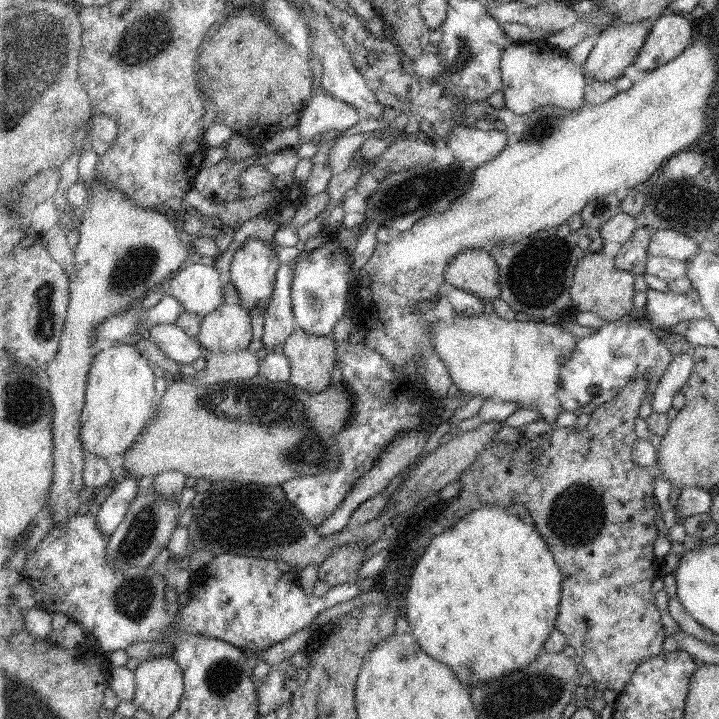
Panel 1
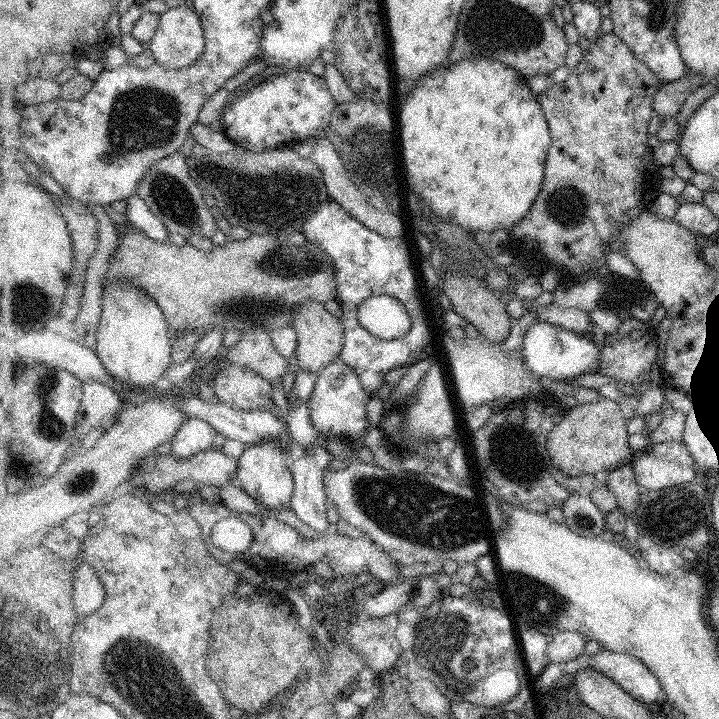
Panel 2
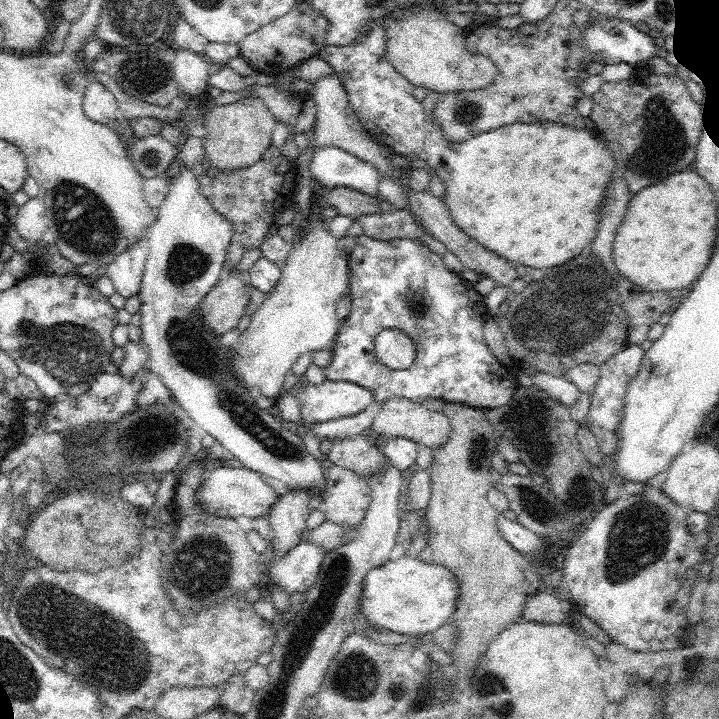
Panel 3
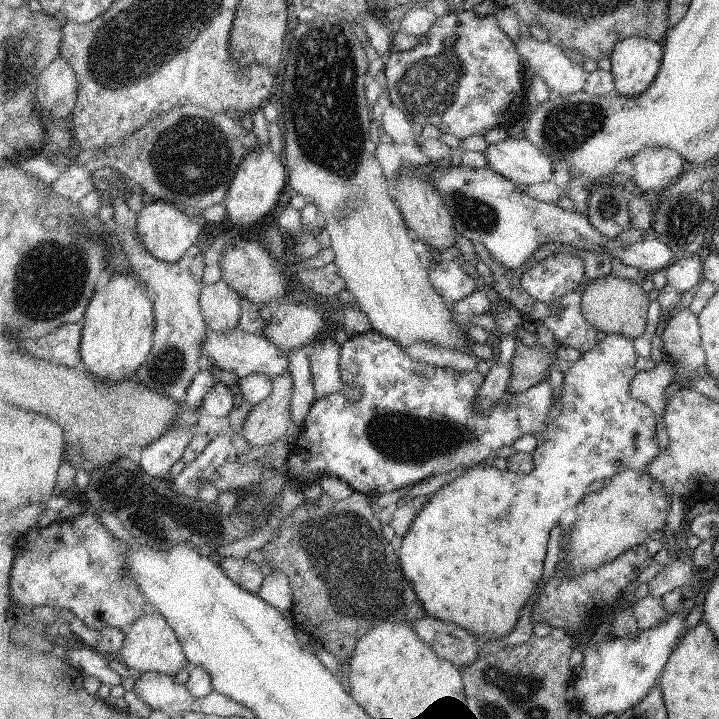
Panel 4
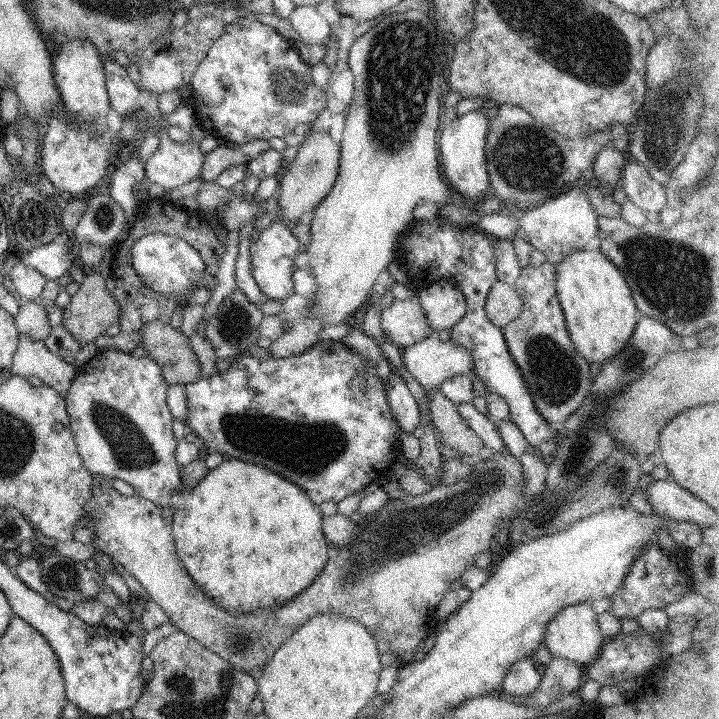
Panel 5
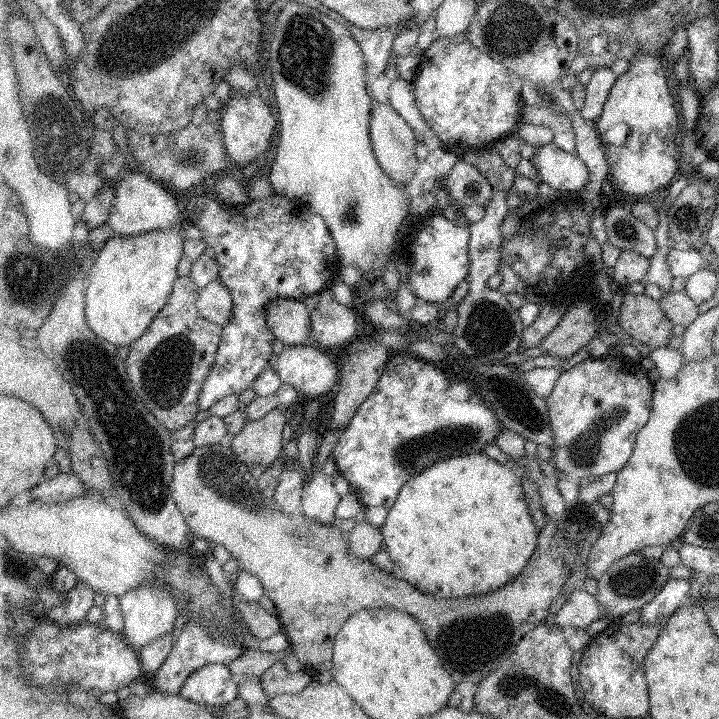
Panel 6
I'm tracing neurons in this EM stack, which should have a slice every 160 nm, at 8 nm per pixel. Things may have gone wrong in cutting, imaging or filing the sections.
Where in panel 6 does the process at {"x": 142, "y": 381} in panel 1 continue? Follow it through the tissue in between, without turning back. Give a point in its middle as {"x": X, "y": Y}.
{"x": 133, "y": 279}

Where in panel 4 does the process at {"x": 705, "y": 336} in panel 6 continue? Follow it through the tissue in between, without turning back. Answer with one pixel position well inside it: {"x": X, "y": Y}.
{"x": 649, "y": 386}

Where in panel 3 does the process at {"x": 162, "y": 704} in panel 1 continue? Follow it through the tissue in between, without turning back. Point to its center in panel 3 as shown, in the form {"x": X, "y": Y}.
{"x": 694, "y": 476}

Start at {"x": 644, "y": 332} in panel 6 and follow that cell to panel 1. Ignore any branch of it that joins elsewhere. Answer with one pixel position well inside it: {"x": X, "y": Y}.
{"x": 599, "y": 287}

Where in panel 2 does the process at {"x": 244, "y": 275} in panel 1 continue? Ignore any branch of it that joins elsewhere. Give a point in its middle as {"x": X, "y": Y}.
{"x": 264, "y": 467}

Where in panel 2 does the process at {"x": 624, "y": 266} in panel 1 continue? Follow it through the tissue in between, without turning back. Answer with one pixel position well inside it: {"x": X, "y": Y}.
{"x": 622, "y": 479}

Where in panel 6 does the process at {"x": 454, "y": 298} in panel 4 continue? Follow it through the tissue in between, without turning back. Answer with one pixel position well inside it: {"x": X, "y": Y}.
{"x": 441, "y": 251}

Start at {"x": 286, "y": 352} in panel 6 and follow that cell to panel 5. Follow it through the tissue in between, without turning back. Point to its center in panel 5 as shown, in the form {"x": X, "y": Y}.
{"x": 431, "y": 361}

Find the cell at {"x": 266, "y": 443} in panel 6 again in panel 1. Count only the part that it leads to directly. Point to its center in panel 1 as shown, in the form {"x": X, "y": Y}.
{"x": 313, "y": 358}

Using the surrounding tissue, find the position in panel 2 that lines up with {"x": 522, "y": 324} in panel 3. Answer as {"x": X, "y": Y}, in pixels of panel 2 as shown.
{"x": 376, "y": 189}

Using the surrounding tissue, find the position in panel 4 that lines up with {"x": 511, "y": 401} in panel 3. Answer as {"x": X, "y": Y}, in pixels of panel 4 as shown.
{"x": 283, "y": 497}

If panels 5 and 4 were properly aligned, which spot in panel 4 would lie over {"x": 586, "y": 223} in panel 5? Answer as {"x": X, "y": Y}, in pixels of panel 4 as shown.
{"x": 132, "y": 223}

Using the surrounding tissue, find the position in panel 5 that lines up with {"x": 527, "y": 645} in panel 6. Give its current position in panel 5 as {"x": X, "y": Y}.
{"x": 191, "y": 645}

